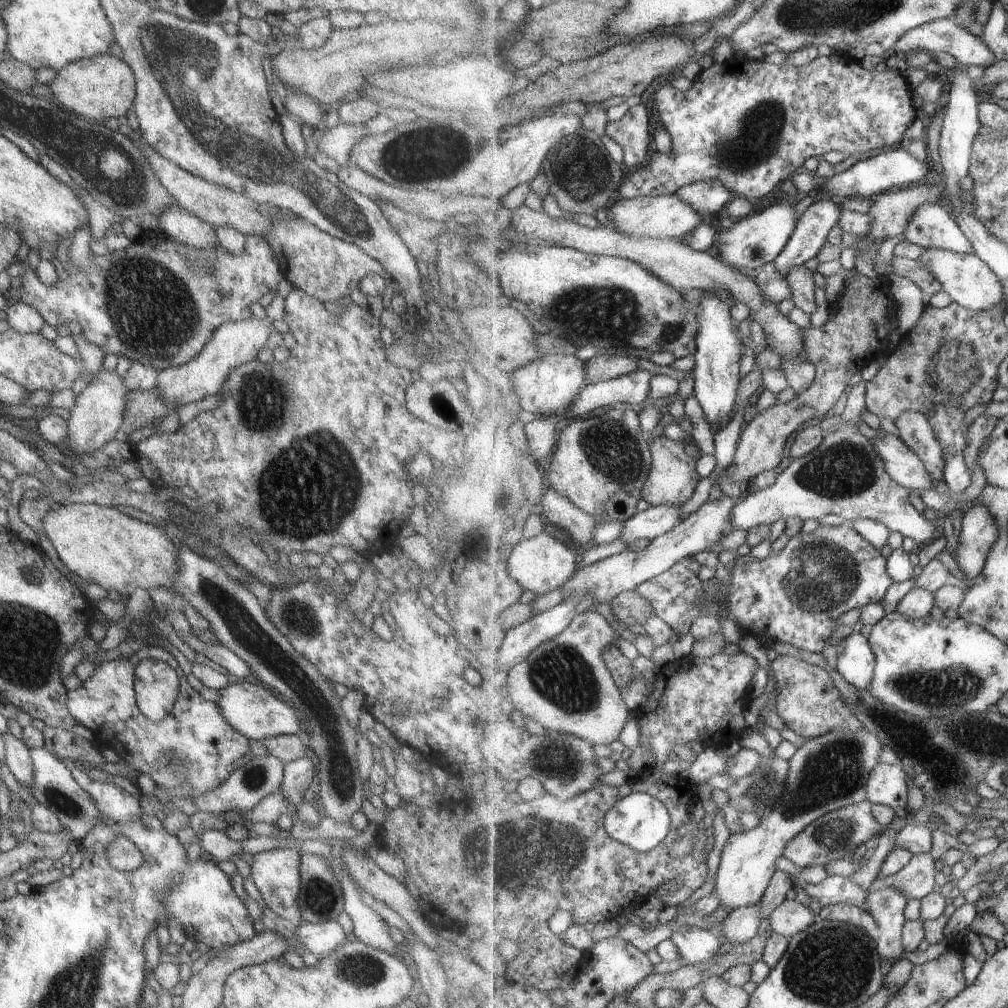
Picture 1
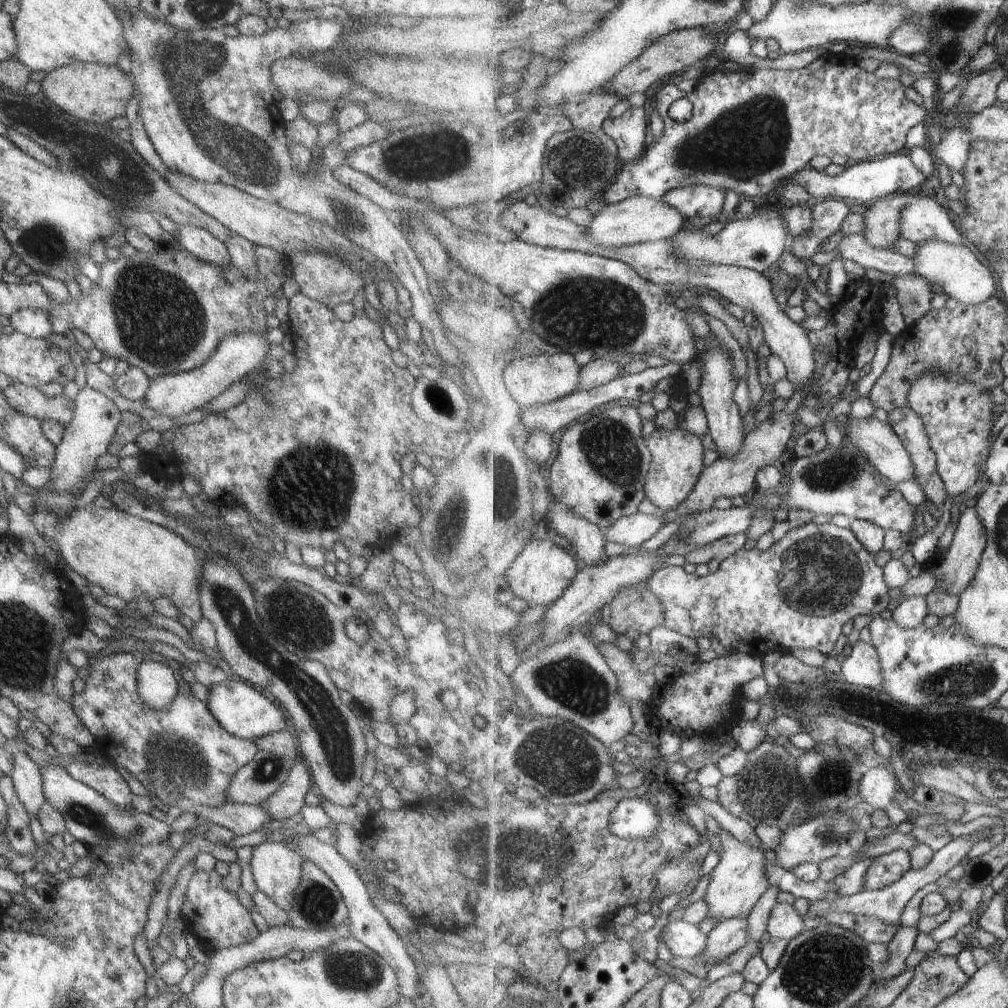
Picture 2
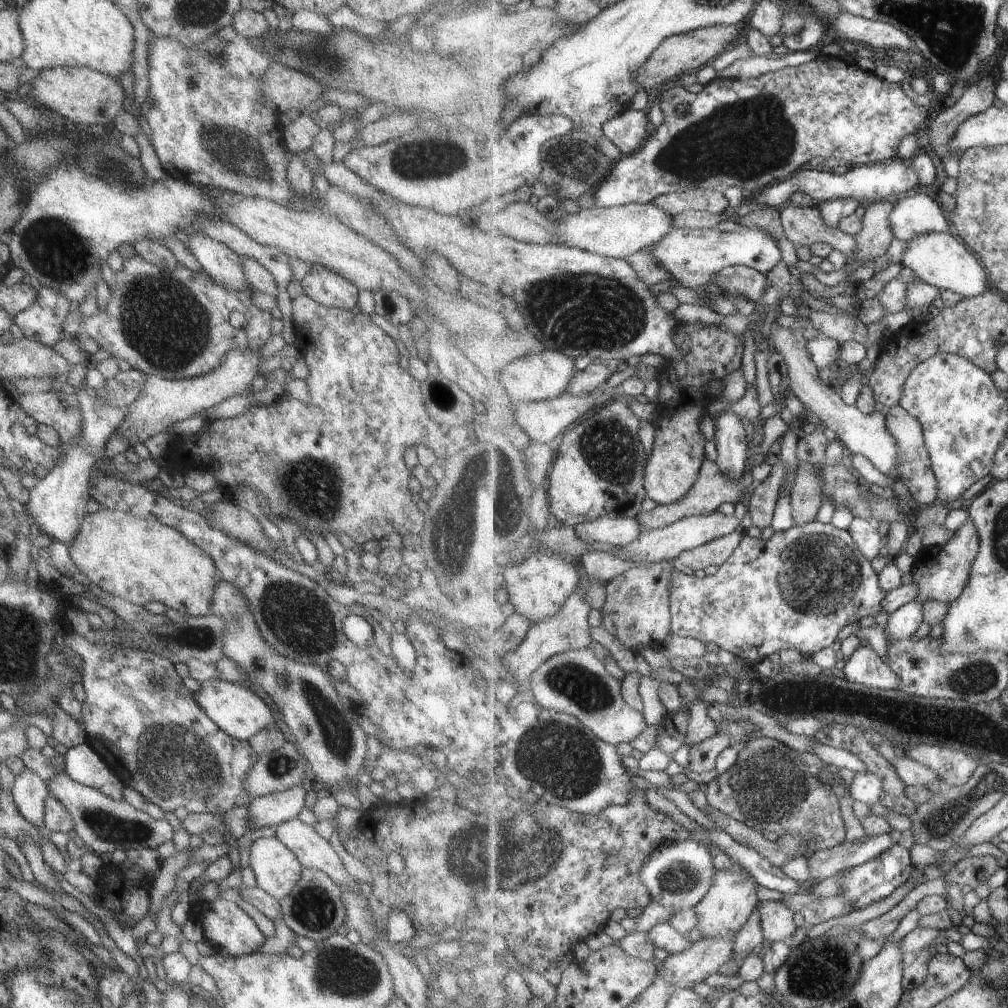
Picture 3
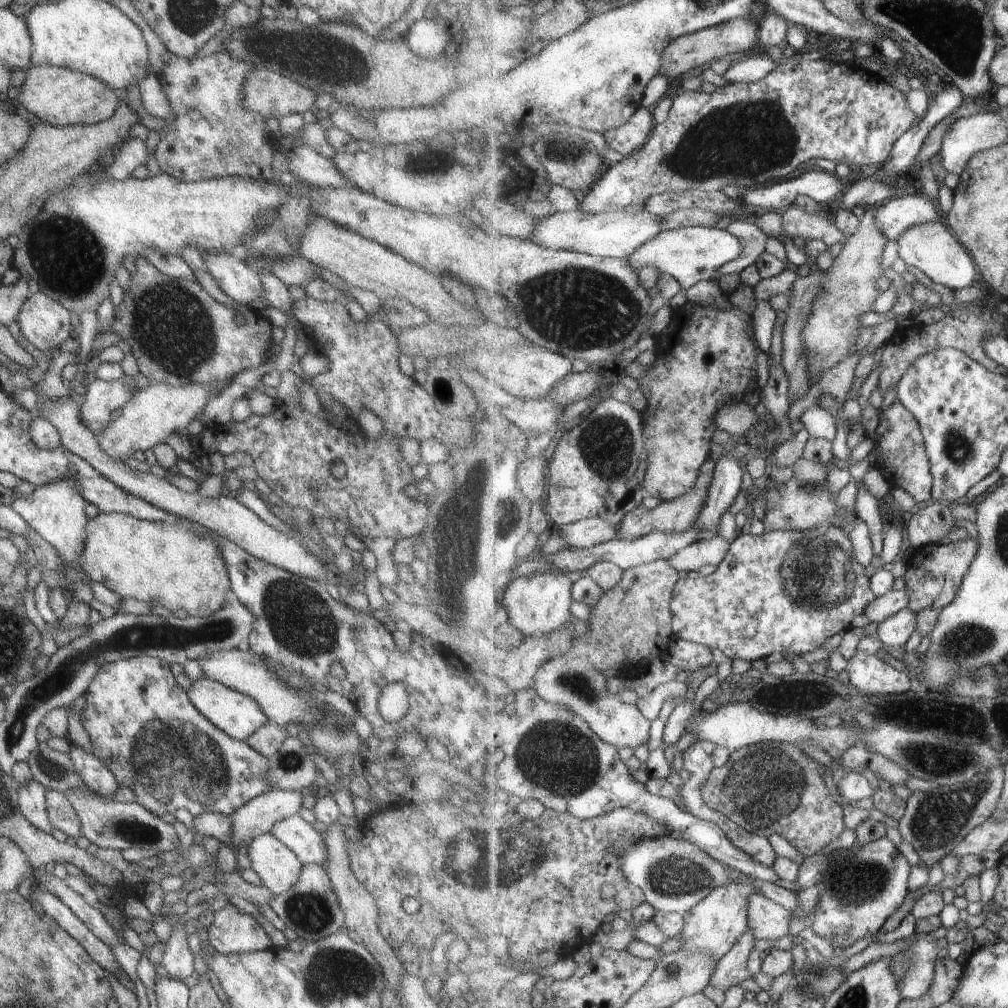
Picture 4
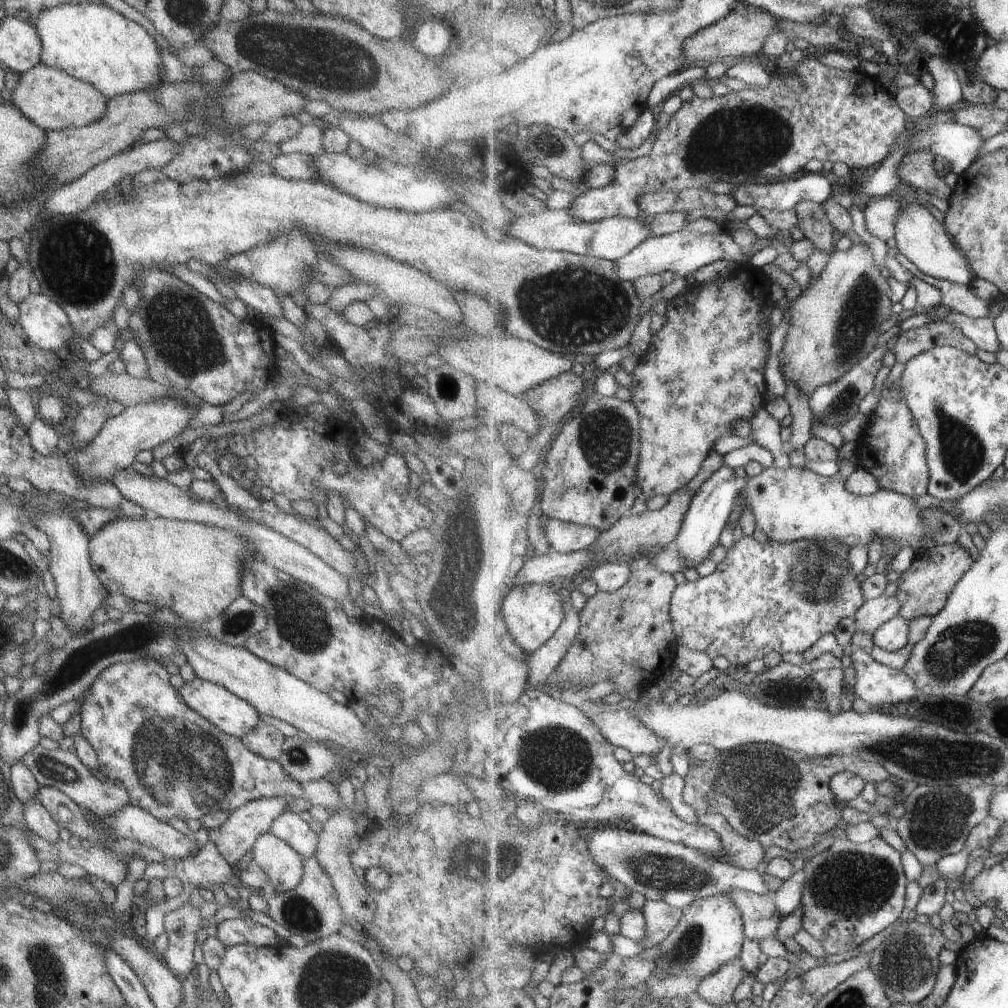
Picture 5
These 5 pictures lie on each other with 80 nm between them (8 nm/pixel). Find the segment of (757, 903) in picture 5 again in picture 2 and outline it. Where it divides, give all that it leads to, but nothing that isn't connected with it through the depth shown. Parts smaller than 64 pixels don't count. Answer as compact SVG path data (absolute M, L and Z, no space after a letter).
M777 904L771 912L768 923L768 937L791 941L803 933L803 915L795 910L793 904Z

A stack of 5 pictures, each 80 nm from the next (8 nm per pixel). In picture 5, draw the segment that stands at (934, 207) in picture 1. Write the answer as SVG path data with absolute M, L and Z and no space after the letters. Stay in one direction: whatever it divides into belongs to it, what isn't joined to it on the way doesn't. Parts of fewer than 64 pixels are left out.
M889 196L887 198L875 198L864 208L866 227L868 232L883 241L894 238L897 230L897 220L903 212L905 201L902 198Z

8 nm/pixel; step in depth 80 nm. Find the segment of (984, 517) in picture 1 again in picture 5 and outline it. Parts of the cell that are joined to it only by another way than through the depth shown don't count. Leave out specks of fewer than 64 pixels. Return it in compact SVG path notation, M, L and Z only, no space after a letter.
M958 542L947 545L935 544L931 548L921 549L915 554L910 568L900 574L900 578L892 589L901 602L898 616L913 621L921 616L935 617L940 614L941 610L947 606L955 586L964 578L973 564L975 564L973 554L967 548L960 546Z

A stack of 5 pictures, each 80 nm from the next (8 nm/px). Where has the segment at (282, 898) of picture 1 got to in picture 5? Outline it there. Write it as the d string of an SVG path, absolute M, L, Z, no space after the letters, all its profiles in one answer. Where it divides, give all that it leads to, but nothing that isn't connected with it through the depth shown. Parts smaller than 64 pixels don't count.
M269 832L254 840L246 858L263 870L269 890L286 892L301 879L303 859Z

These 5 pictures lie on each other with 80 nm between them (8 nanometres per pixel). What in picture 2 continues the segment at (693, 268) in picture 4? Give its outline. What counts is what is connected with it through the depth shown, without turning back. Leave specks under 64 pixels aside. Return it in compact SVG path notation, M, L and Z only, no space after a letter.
M781 211L759 213L755 218L737 218L727 223L724 228L713 236L701 230L681 230L675 234L675 240L681 260L689 262L703 262L703 264L721 264L745 267L759 273L767 271L773 264L779 263L785 254L791 234L787 230L785 218Z

